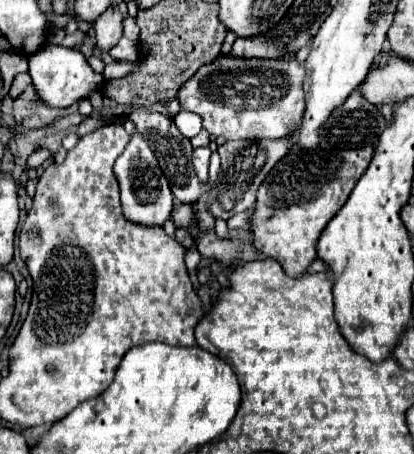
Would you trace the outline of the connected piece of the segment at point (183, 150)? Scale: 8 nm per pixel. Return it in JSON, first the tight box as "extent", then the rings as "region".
{"extent":[130,108,208,204],"region":[[[136,108],[130,114],[130,120],[136,124],[136,130],[148,140],[152,152],[158,158],[158,164],[170,184],[170,190],[174,194],[174,204],[194,204],[198,198],[208,190],[208,184],[202,184],[192,168],[192,146],[190,140],[184,138],[180,132],[172,136],[172,120],[168,116],[162,116],[158,112],[150,112],[146,108]]]}

